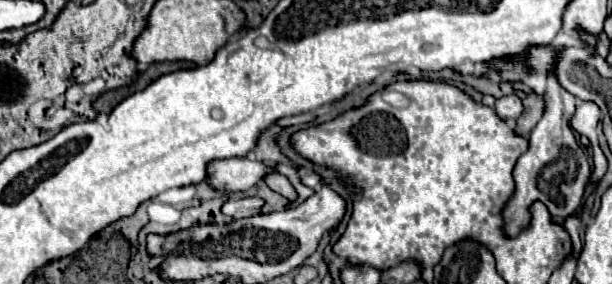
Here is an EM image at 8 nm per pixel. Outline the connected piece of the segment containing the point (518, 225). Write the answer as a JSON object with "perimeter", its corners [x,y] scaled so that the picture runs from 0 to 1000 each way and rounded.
{"perimeter":[[[895,254],[895,310],[889,324],[889,408],[876,437],[876,451],[866,465],[863,486],[863,528],[846,556],[840,592],[840,641],[843,669],[830,697],[830,711],[820,732],[820,817],[830,838],[843,838],[853,810],[859,810],[869,782],[866,725],[873,711],[886,711],[905,789],[922,789],[928,761],[935,761],[944,725],[951,718],[951,690],[958,669],[958,641],[967,613],[958,535],[944,514],[938,465],[931,451],[931,415],[938,401],[941,345],[922,317],[905,268],[905,254]]]}

